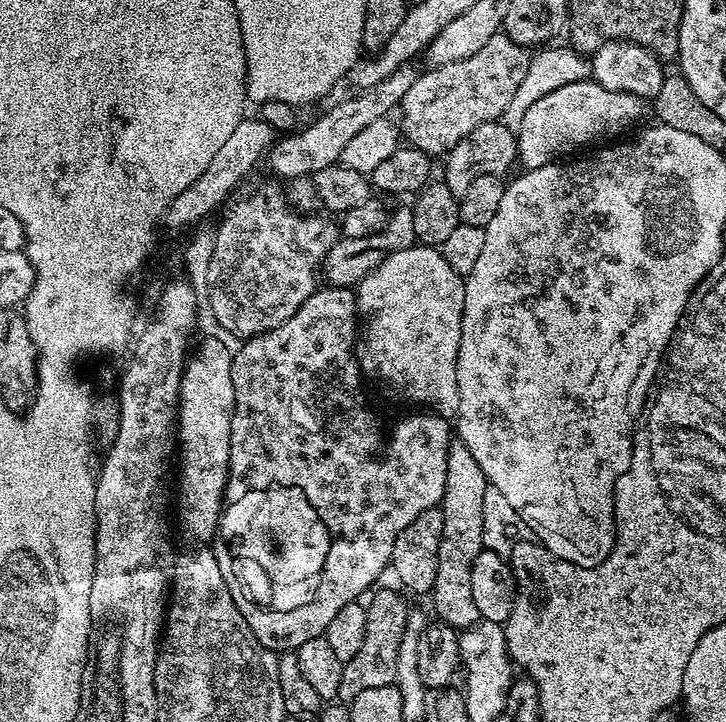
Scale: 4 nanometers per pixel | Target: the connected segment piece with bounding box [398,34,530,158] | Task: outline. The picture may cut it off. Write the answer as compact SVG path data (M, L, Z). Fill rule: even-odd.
M506 35L490 37L470 58L437 64L429 72L421 71L410 90L400 100L398 128L409 145L433 158L440 158L470 130L491 120L500 120L514 98L514 90L526 76L530 52Z

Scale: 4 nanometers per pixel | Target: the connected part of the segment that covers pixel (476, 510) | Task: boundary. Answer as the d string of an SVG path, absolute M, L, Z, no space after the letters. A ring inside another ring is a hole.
M453 439L448 446L446 458L446 486L440 499L439 511L444 511L440 520L440 540L436 545L436 573L434 586L430 590L432 608L436 611L435 619L451 628L463 630L479 624L478 605L474 603L474 590L470 590L470 566L474 558L483 552L482 502L486 502L486 490L489 488L482 466L474 462L470 450L459 440Z

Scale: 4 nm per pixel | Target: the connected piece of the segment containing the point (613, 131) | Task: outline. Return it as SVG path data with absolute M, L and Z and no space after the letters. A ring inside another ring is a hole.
M591 78L570 82L570 86L558 86L558 90L550 90L550 94L538 98L538 102L526 110L518 126L516 151L519 167L524 170L541 168L561 158L571 157L575 153L572 151L583 144L599 145L604 142L599 140L607 136L623 137L627 128L639 122L644 108L645 101L634 94L606 90L606 86Z

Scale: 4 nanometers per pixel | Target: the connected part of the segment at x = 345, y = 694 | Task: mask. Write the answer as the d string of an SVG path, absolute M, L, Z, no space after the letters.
M380 588L367 597L365 638L362 641L362 646L359 647L358 654L355 654L351 660L344 662L339 695L341 701L351 702L362 690L396 683L398 646L402 642L406 618L410 611L410 605L400 596L402 595L399 591Z

